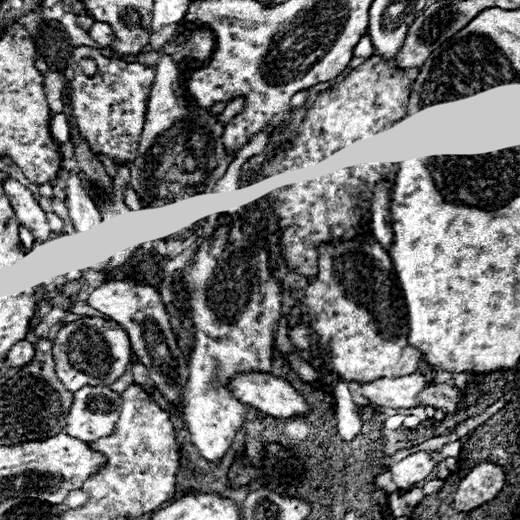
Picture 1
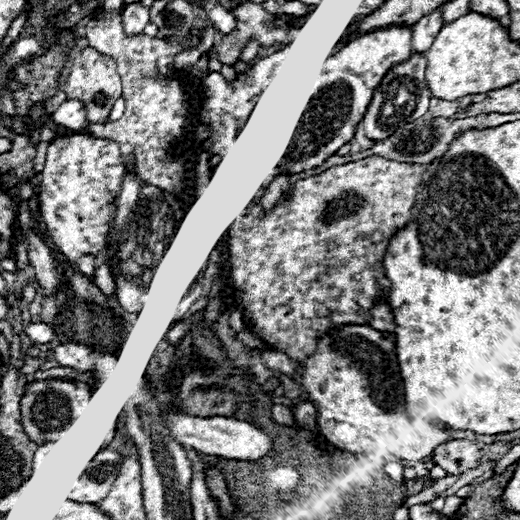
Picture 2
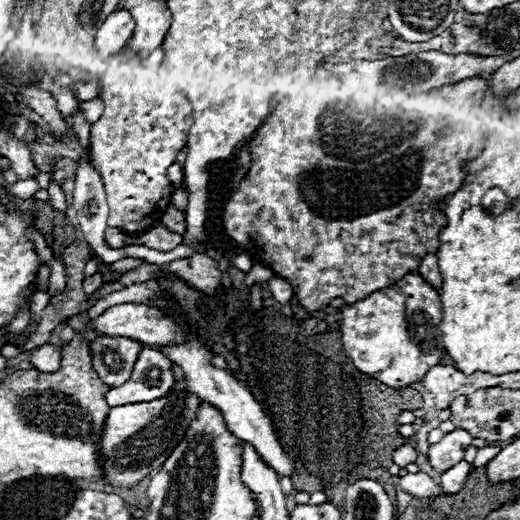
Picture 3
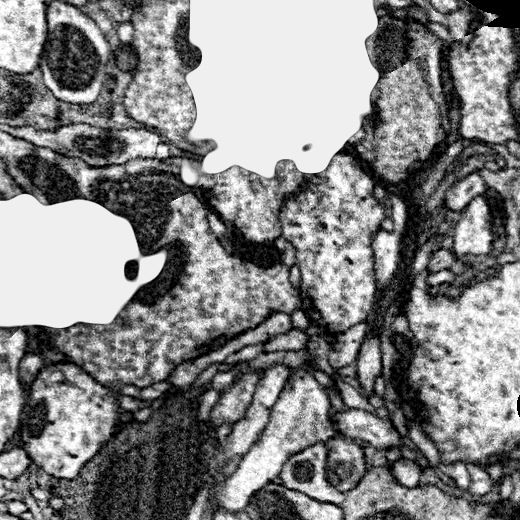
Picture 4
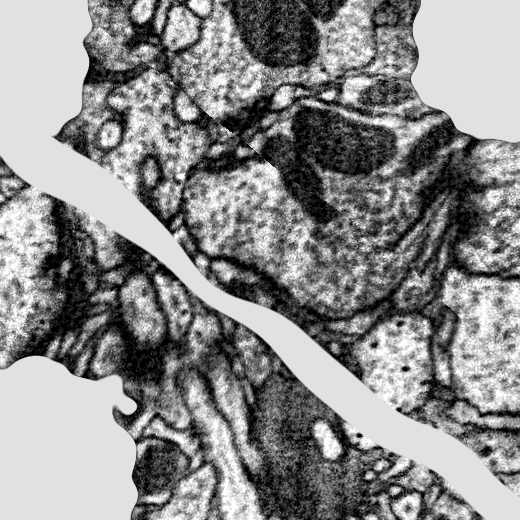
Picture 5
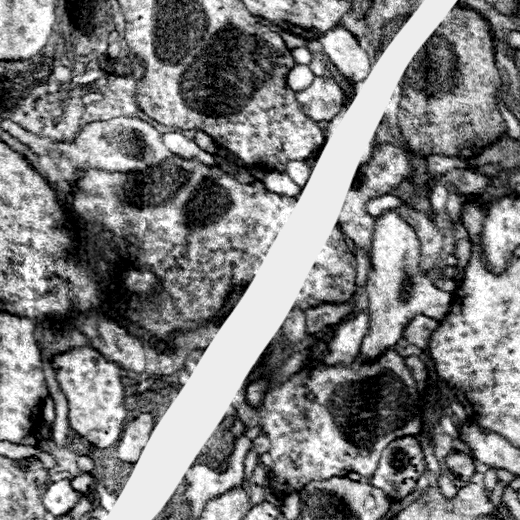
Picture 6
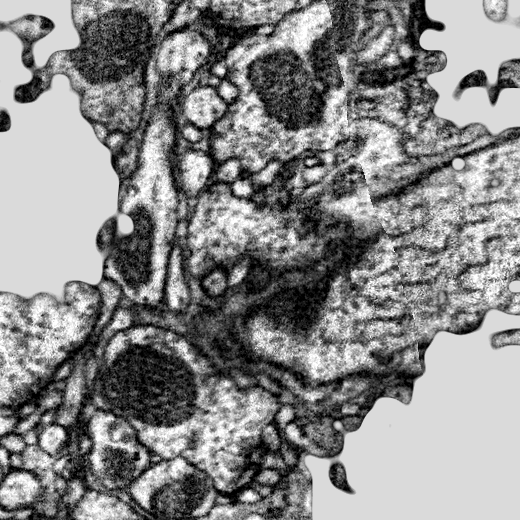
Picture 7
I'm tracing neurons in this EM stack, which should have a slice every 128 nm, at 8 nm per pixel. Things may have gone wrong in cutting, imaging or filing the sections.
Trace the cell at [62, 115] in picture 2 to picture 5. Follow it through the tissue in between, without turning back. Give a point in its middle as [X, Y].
[144, 9]

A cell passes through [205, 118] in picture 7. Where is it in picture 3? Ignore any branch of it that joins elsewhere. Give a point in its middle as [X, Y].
[153, 19]

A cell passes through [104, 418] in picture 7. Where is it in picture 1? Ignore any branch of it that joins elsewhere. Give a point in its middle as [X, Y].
[88, 351]

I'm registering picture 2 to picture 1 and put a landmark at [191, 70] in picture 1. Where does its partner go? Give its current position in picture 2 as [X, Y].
[153, 136]

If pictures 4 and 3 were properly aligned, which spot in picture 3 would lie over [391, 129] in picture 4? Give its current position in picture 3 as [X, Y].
[76, 27]

